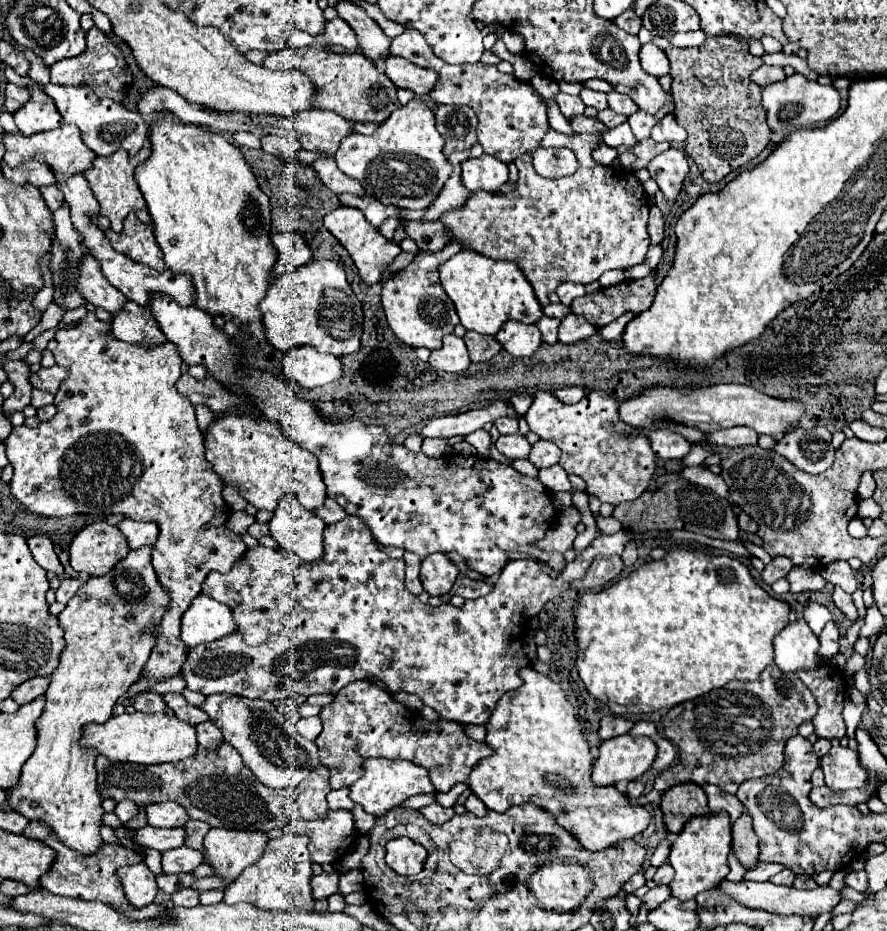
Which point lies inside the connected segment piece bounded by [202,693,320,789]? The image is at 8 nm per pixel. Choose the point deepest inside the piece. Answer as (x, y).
(271, 748)

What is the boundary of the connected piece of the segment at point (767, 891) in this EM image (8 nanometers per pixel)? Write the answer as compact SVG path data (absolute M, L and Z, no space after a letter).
M720 881L718 889L732 897L734 901L738 901L740 905L744 903L746 907L750 909L764 909L768 913L780 913L780 915L790 915L790 913L796 913L796 915L814 915L814 913L828 913L832 911L838 903L840 903L840 893L836 889L830 889L830 887L816 887L812 891L800 891L800 889L794 889L794 887L782 887L782 885L774 885L770 881L766 883L756 883L756 881L740 881L740 883L734 883L734 881Z

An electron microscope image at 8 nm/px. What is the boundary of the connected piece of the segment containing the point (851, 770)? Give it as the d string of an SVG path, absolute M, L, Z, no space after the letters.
M832 747L830 753L820 757L820 767L826 775L826 785L834 791L864 787L868 781L866 771L858 765L856 751L852 751L850 747Z

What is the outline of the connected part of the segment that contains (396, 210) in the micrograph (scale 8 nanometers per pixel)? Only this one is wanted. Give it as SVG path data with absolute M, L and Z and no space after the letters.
M340 195L340 201L344 205L350 205L350 207L356 207L360 211L366 213L366 219L374 225L374 227L380 227L386 219L390 217L396 217L396 219L402 219L402 209L400 207L394 207L394 205L382 205L380 201L376 201L374 197L366 197L366 199L360 199L356 195Z

